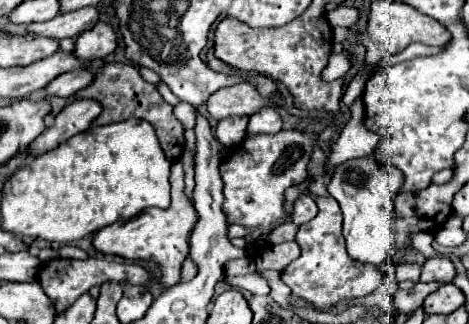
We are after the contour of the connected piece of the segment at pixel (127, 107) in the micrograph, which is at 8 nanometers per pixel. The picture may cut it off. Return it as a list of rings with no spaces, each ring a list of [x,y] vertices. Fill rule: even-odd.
[[[104,63],[104,67],[94,73],[94,81],[88,87],[80,89],[74,97],[76,99],[96,99],[102,105],[102,113],[96,117],[94,125],[108,125],[108,123],[116,123],[116,121],[126,121],[130,117],[144,119],[144,121],[154,125],[158,141],[160,141],[166,157],[172,163],[182,155],[182,151],[184,151],[184,127],[182,127],[182,123],[174,117],[172,105],[168,105],[162,99],[156,85],[144,81],[136,67],[126,65],[126,63]]]

